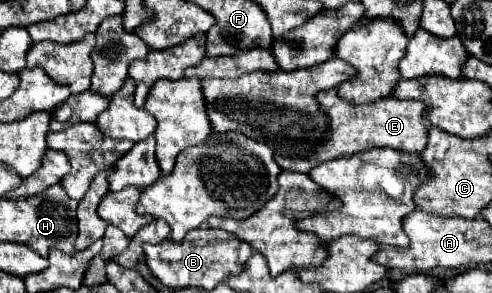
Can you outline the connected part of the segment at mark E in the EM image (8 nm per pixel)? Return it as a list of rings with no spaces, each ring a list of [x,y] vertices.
[[[337,89],[323,91],[317,95],[319,105],[329,117],[329,135],[319,147],[315,147],[315,155],[309,159],[297,161],[295,171],[309,173],[319,163],[325,163],[329,159],[345,157],[345,155],[355,155],[361,151],[369,151],[375,147],[391,147],[399,151],[411,151],[411,153],[421,153],[427,147],[427,105],[423,101],[401,101],[395,97],[381,99],[379,103],[369,103],[369,105],[355,105],[347,103],[337,95]]]

